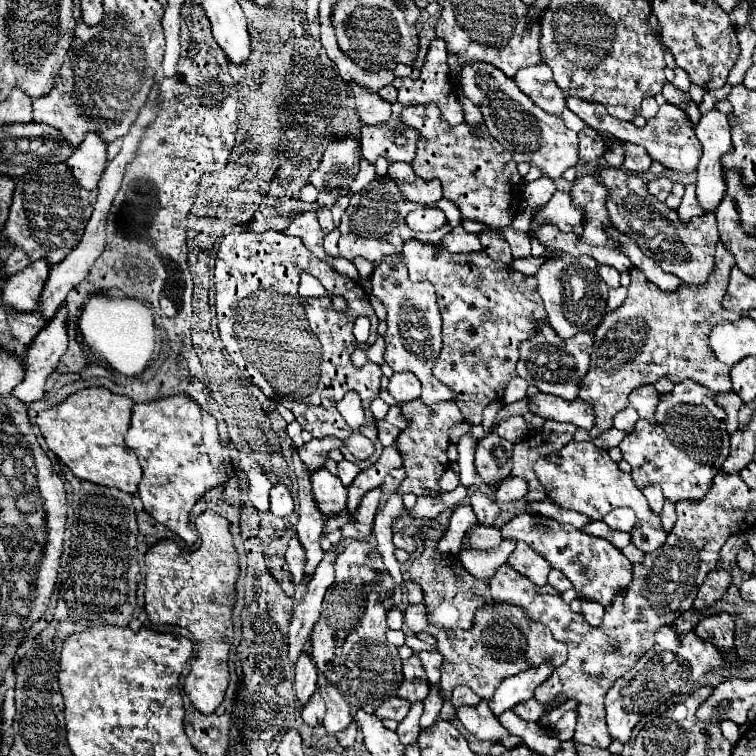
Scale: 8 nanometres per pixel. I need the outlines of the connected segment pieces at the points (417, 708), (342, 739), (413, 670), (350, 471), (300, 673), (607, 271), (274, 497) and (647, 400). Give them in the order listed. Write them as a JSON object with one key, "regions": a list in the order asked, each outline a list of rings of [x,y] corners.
{"regions":[[[[417,702],[411,706],[409,714],[405,716],[403,722],[399,722],[397,726],[397,736],[401,740],[401,744],[409,746],[409,744],[415,744],[417,742],[417,736],[421,732],[421,726],[419,726],[419,718],[423,714],[423,702]]],[[[351,722],[351,726],[349,726],[347,730],[339,732],[339,736],[337,736],[339,744],[341,744],[341,746],[345,746],[345,748],[353,746],[353,742],[355,742],[355,732],[357,732],[357,726],[355,726],[355,722]]],[[[413,654],[409,660],[403,662],[403,676],[405,680],[415,680],[415,678],[421,678],[427,682],[427,676],[425,676],[425,670],[421,668],[421,662],[417,658],[417,654]]],[[[341,460],[341,462],[337,464],[337,468],[339,468],[337,476],[341,478],[343,486],[349,486],[349,484],[355,480],[355,476],[359,474],[359,468],[357,468],[353,462],[349,462],[349,460]]],[[[301,652],[297,664],[295,664],[295,692],[301,702],[301,706],[307,704],[311,694],[317,688],[317,668],[309,652]]],[[[599,266],[599,274],[609,288],[619,288],[619,272],[613,266]]],[[[277,484],[271,488],[271,514],[283,518],[293,512],[293,496],[283,484]]],[[[641,386],[629,394],[629,404],[639,412],[639,418],[651,418],[655,414],[655,406],[659,400],[659,392],[655,386]]]]}

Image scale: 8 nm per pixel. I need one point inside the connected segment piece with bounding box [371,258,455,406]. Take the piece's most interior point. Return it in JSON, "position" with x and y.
{"position":[413,339]}

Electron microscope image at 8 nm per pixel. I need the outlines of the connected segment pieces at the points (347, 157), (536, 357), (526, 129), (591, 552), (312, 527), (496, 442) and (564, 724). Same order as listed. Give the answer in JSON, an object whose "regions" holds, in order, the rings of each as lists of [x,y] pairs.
{"regions":[[[[343,136],[331,140],[317,170],[311,172],[309,184],[319,190],[319,204],[331,206],[341,196],[349,194],[351,182],[359,172],[361,148],[355,136]]],[[[547,322],[539,324],[539,330],[519,344],[519,362],[517,362],[517,376],[525,378],[531,386],[537,386],[545,394],[555,394],[565,400],[577,398],[577,388],[581,378],[589,370],[589,354],[593,350],[593,332],[575,334],[575,338],[559,338],[555,330]]],[[[471,62],[471,66],[463,66],[461,88],[463,94],[481,110],[489,134],[513,154],[515,162],[535,164],[553,180],[561,178],[569,166],[577,164],[577,134],[569,130],[559,116],[547,114],[531,102],[531,98],[527,98],[499,68],[487,62]]],[[[517,514],[505,526],[501,526],[503,538],[511,538],[517,542],[527,542],[537,554],[545,556],[545,560],[561,570],[577,590],[579,596],[595,600],[603,606],[609,606],[613,596],[625,590],[631,582],[631,562],[607,540],[589,536],[573,526],[559,524],[553,518],[545,518],[539,514]]],[[[293,446],[293,466],[297,474],[297,494],[299,494],[299,524],[297,524],[297,536],[307,552],[307,564],[305,574],[313,574],[317,564],[323,560],[323,550],[319,546],[321,530],[325,524],[323,514],[319,514],[319,506],[315,506],[315,498],[311,494],[311,482],[309,482],[309,470],[303,466],[303,460],[297,454],[297,448]]],[[[495,432],[485,434],[475,450],[475,468],[485,484],[495,484],[511,474],[513,442],[499,438]]],[[[569,710],[563,714],[563,718],[557,722],[555,726],[555,736],[561,740],[561,742],[567,742],[573,738],[573,732],[575,732],[575,710]]]]}

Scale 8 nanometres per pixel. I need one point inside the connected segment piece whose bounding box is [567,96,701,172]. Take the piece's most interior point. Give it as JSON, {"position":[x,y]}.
{"position":[669,138]}

